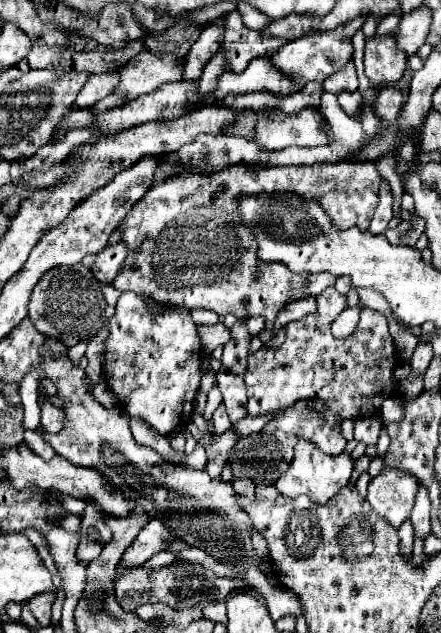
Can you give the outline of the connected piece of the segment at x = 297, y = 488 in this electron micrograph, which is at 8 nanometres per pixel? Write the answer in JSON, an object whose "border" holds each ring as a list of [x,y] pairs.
{"border":[[[298,439],[296,447],[294,447],[294,461],[278,477],[274,487],[286,497],[308,495],[316,503],[326,503],[328,499],[332,499],[350,481],[352,467],[354,467],[354,461],[352,461],[352,457],[348,453],[340,453],[340,455],[332,457],[332,455],[320,453],[320,449],[316,449],[316,445],[312,445],[310,441],[300,441]]]}

